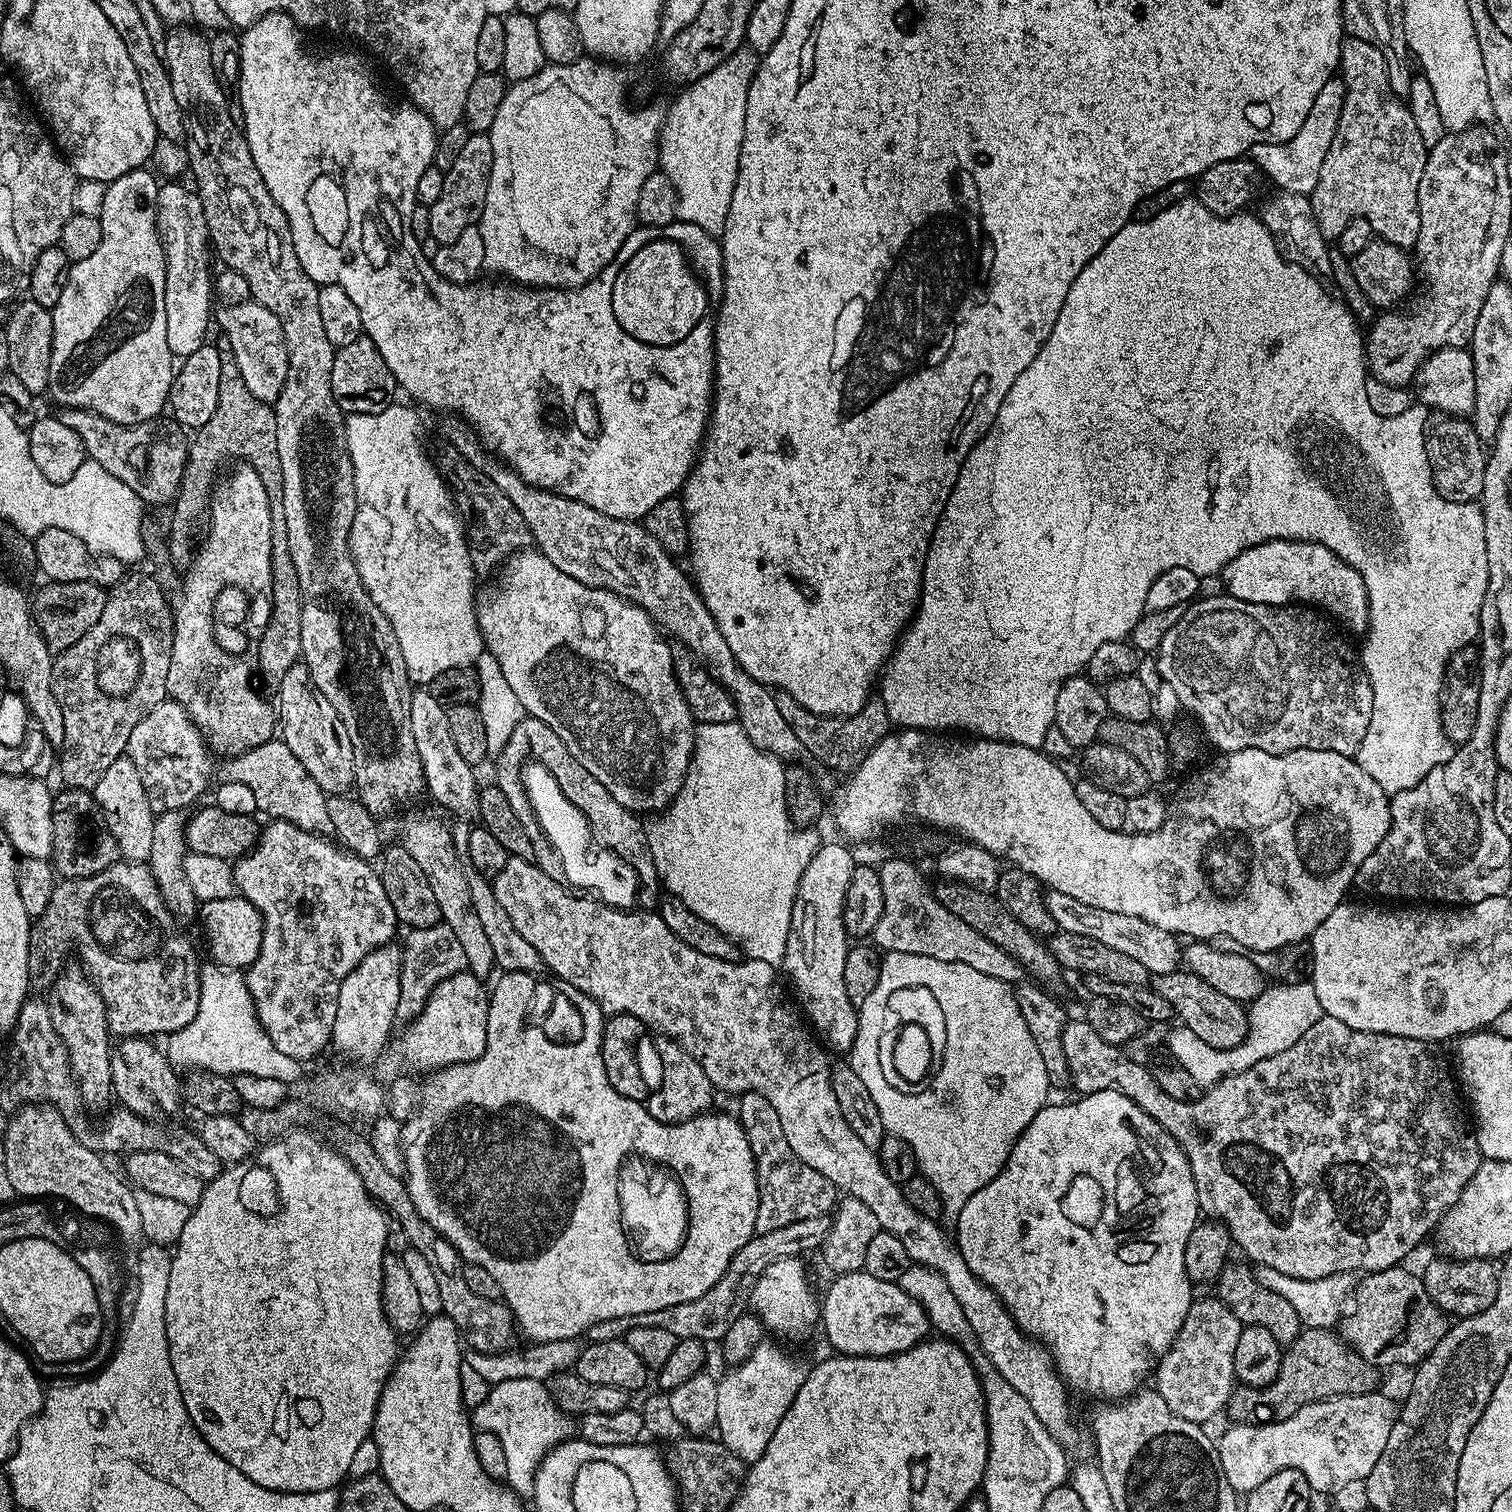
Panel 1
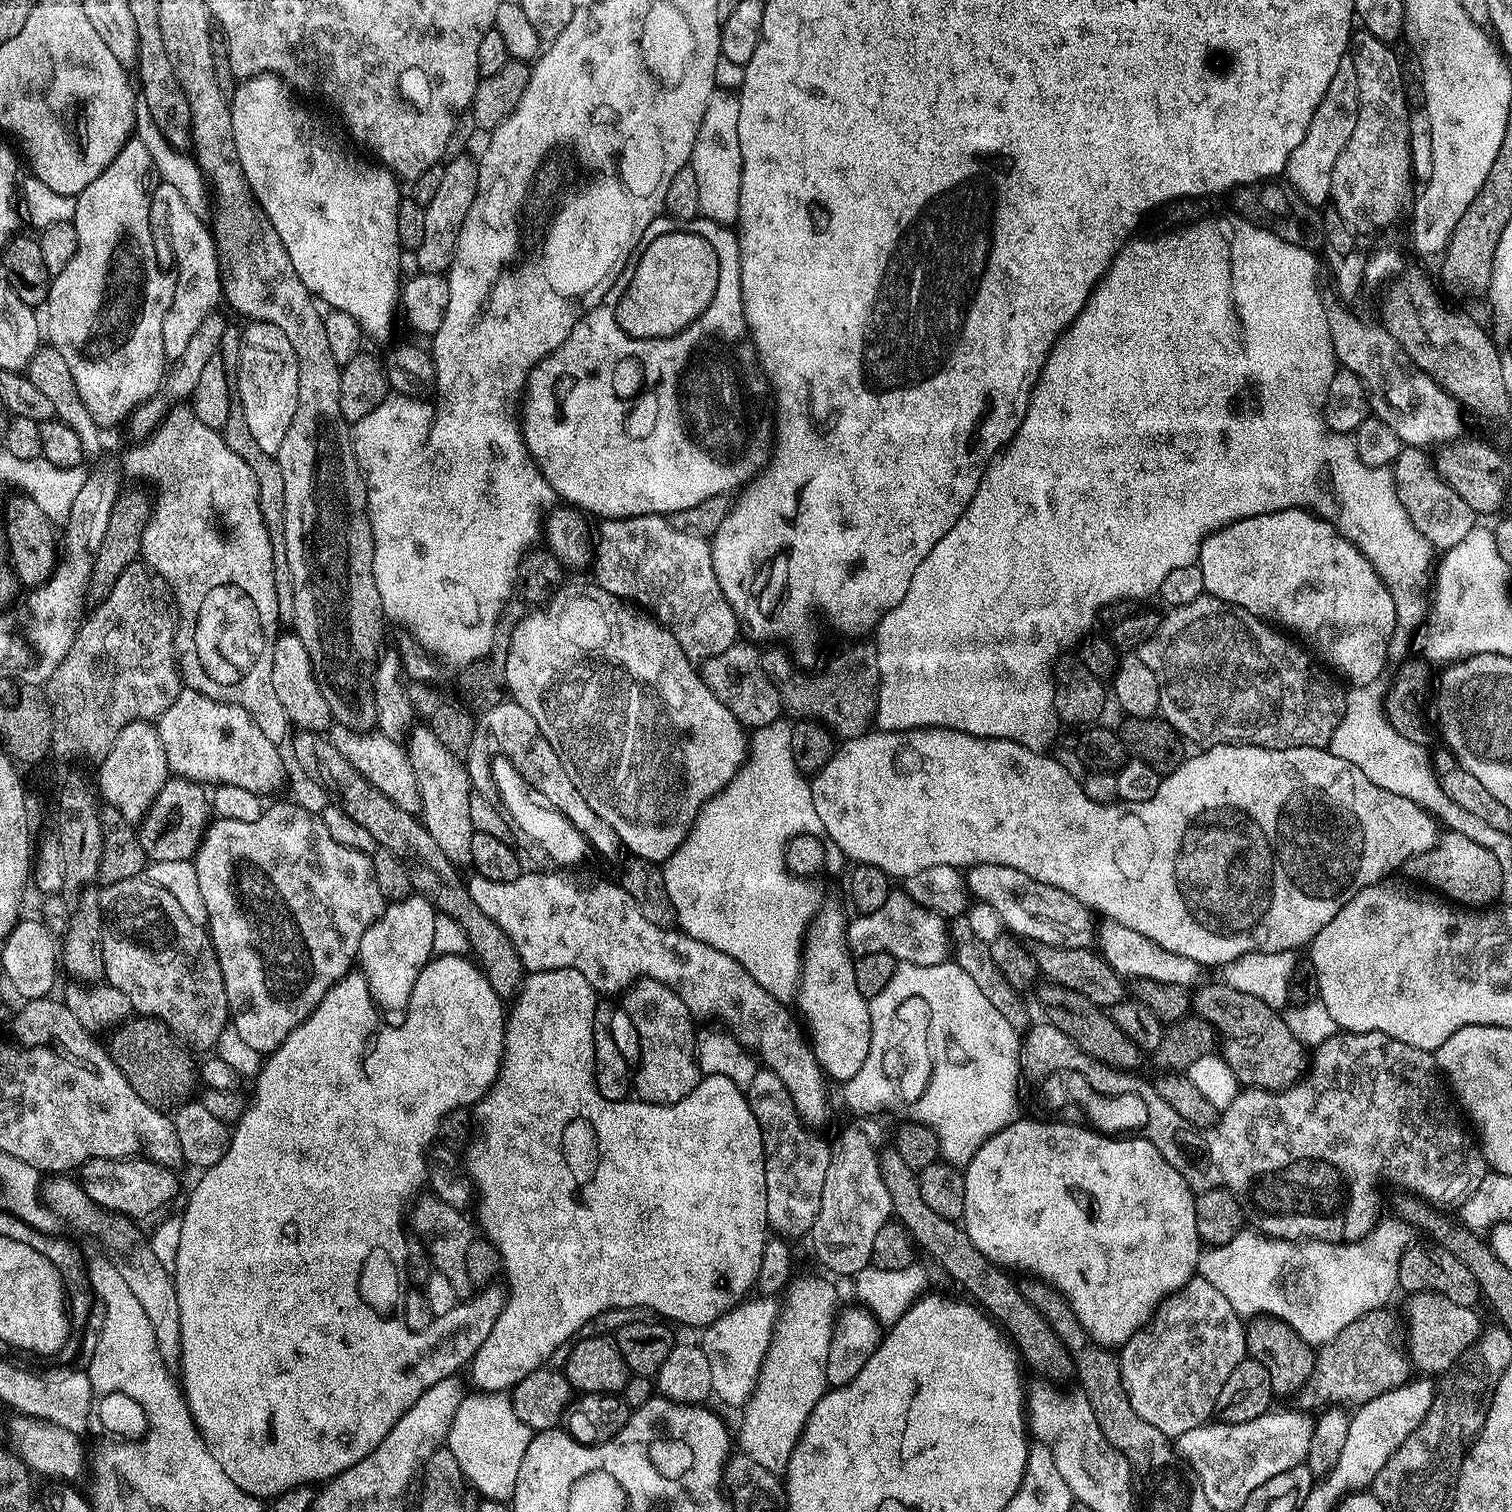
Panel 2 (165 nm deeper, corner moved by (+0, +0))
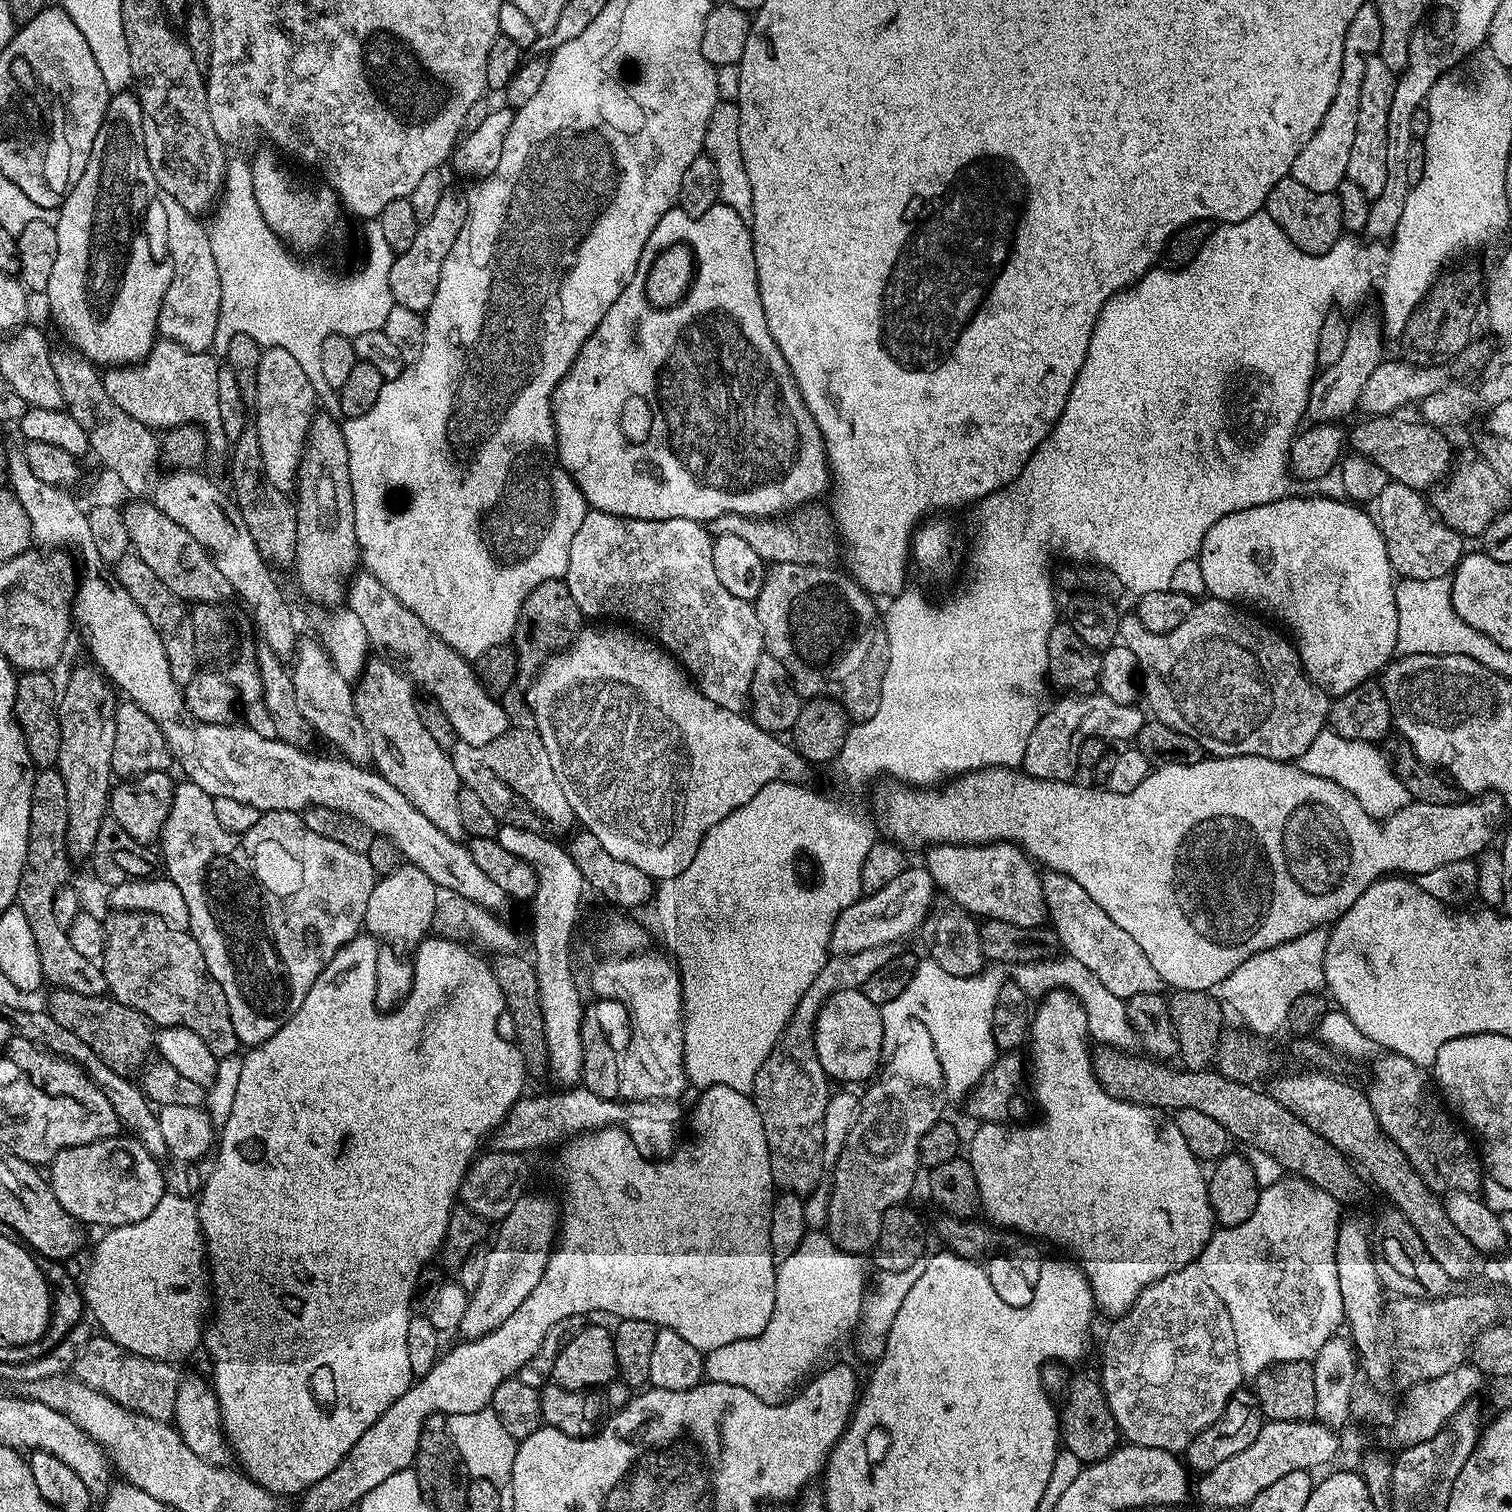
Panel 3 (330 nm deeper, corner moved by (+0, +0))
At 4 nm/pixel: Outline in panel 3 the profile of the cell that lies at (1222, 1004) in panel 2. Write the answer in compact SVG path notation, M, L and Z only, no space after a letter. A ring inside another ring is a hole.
M1328 1070L1300 1071L1304 1072L1288 1072L1278 1077L1270 1087L1270 1095L1308 1123L1315 1132L1325 1136L1328 1143L1344 1153L1349 1161L1364 1164L1363 1171L1368 1171L1373 1182L1396 1203L1393 1204L1395 1211L1401 1212L1410 1226L1414 1226L1430 1256L1442 1266L1442 1270L1446 1270L1453 1282L1474 1279L1483 1270L1485 1257L1460 1233L1458 1226L1450 1222L1443 1199L1426 1186L1418 1170L1410 1166L1406 1154L1402 1154L1396 1143L1385 1136L1368 1101L1367 1091L1331 1076L1333 1073Z

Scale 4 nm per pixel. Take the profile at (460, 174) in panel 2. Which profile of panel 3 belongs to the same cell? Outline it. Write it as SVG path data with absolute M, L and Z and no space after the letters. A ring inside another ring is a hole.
M445 190L438 201L431 218L422 221L418 234L414 234L414 243L410 250L399 253L390 266L390 294L395 303L406 306L406 310L424 314L434 302L434 294L438 294L438 278L442 276L442 262L446 262L446 254L450 254L450 246L454 246L454 238L462 234L462 226L466 226L468 217L467 195Z

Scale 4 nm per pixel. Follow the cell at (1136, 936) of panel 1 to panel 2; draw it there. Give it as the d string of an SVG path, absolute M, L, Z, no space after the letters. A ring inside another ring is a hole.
M976 864L967 869L966 879L969 893L989 904L1011 935L1036 944L1067 948L1092 948L1097 939L1098 924L1092 921L1092 909L1066 894L1066 890L1058 890L1058 886L1046 886L1046 882L1029 878L1022 870L1010 870L1010 866L989 864Z

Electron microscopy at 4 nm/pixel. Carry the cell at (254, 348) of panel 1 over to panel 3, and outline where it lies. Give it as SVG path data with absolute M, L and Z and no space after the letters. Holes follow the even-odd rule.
M266 348L261 351L254 423L258 432L258 445L261 446L264 477L283 492L291 493L295 489L300 459L304 457L304 445L308 443L308 428L318 412L316 399L318 393L293 356L281 348Z

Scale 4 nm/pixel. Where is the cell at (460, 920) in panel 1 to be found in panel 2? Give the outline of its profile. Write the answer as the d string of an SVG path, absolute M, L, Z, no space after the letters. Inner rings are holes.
M339 726L331 729L330 739L338 754L342 754L342 758L346 758L346 762L350 762L350 766L354 766L358 774L362 774L362 778L366 778L375 788L382 790L382 794L386 794L386 798L390 798L394 806L402 806L402 810L413 814L419 813L420 791L414 766L408 757L407 747L401 741L399 744L399 739L379 734L374 730L355 732Z

